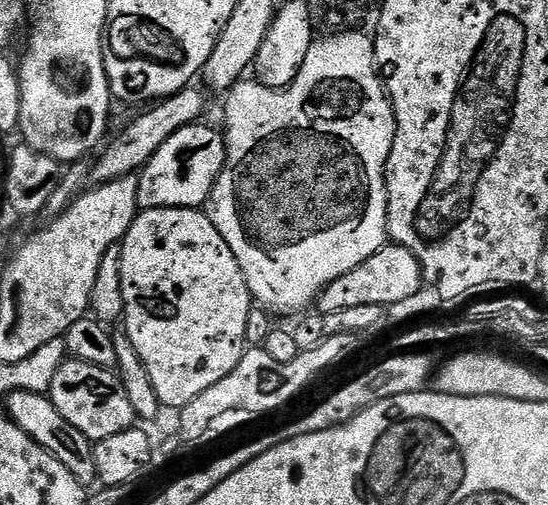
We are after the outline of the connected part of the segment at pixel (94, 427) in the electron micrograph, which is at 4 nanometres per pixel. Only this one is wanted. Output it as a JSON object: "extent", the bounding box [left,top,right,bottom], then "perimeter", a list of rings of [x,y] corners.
{"extent":[49,359,137,443],"perimeter":[[[68,359],[53,379],[49,398],[53,407],[57,407],[57,411],[61,411],[61,415],[65,415],[65,419],[92,443],[109,439],[109,435],[121,435],[121,431],[132,428],[137,421],[133,403],[129,403],[129,395],[125,395],[125,387],[118,376],[93,363]]]}

